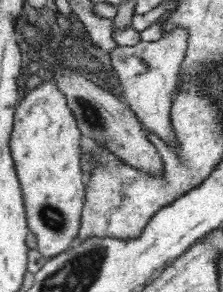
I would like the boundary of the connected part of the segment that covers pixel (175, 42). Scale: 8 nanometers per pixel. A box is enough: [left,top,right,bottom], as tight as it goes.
[108,31,187,141]

